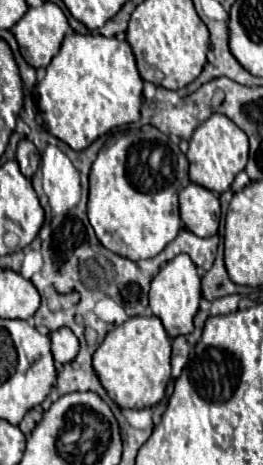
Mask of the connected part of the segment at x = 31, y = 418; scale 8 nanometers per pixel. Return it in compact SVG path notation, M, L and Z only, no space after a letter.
M33 408L33 410L29 410L29 412L25 414L25 418L21 420L21 424L19 424L21 432L23 432L25 436L29 436L29 434L33 432L33 428L37 426L37 422L41 420L41 416L43 416L43 410L41 410L41 408Z

